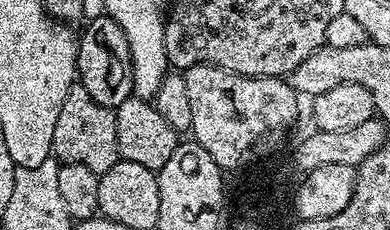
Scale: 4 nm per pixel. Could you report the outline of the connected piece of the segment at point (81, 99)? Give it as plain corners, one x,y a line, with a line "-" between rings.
72,84
69,94
65,94
65,106
61,106
61,114
57,114
57,126
53,126
51,151
54,159
64,164
89,166
89,170
100,174
109,170
109,166
121,159
114,111
101,106
101,102
93,102
83,84

